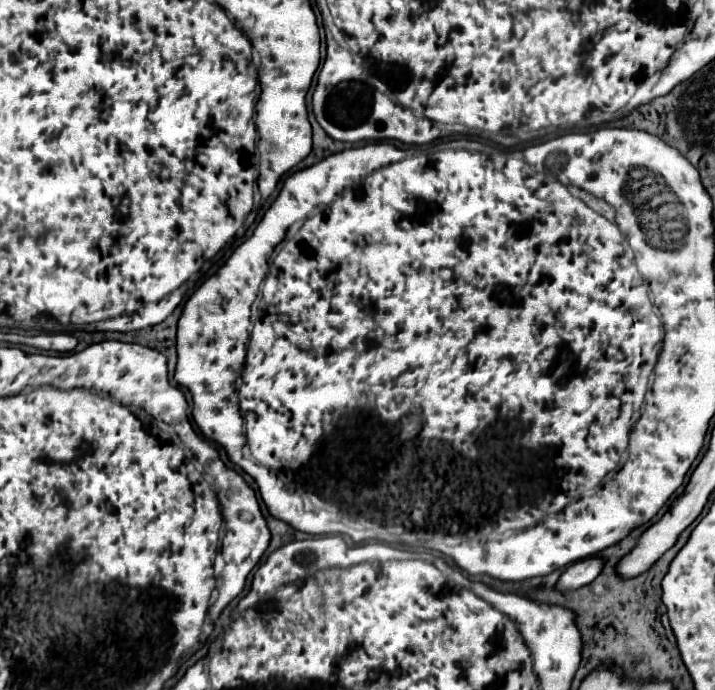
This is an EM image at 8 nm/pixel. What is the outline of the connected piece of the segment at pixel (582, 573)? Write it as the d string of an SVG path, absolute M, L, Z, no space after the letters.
M593 556L593 558L585 558L585 560L579 560L575 564L571 564L559 578L559 590L577 590L579 586L585 586L589 582L593 582L601 570L605 566L605 560L599 558L599 556Z

